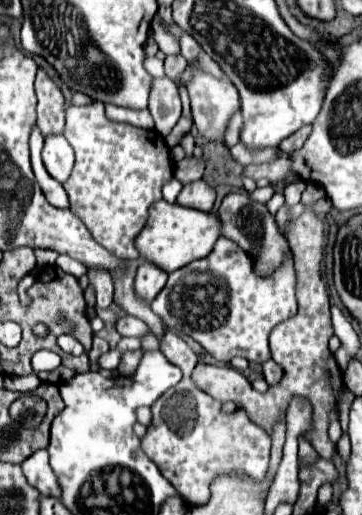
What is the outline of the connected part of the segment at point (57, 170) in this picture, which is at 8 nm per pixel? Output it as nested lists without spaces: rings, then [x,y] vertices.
[[[50,134],[44,140],[42,160],[44,160],[48,174],[54,176],[54,180],[64,182],[66,176],[70,176],[70,170],[74,166],[74,150],[64,136]]]

